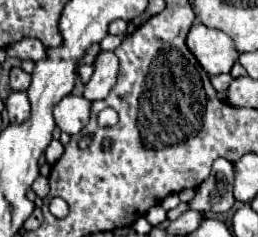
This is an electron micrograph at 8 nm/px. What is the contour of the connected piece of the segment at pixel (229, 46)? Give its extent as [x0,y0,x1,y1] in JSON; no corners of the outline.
[186,24,238,76]

